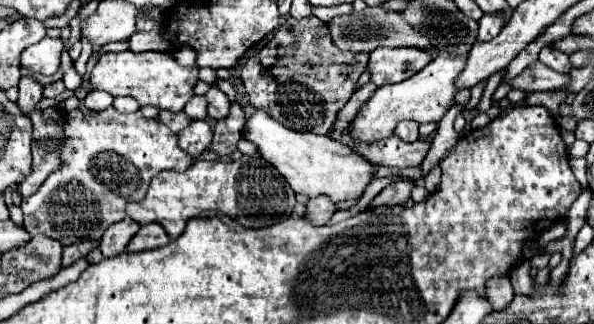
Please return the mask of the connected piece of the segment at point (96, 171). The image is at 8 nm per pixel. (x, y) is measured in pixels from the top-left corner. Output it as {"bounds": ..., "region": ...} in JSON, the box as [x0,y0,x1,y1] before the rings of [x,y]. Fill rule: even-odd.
{"bounds":[21,107,191,245],"region":[[[115,107],[99,111],[93,117],[81,113],[81,109],[65,115],[65,147],[63,163],[57,173],[51,173],[41,189],[31,197],[25,197],[21,203],[25,215],[25,229],[29,235],[47,235],[55,237],[63,245],[71,245],[83,239],[101,239],[103,231],[127,217],[125,207],[131,201],[143,201],[149,181],[161,171],[183,173],[191,165],[191,155],[183,153],[177,145],[177,135],[171,133],[163,123],[155,119],[145,119],[141,113],[123,115]]]}

